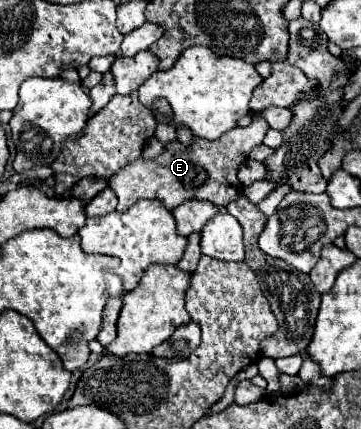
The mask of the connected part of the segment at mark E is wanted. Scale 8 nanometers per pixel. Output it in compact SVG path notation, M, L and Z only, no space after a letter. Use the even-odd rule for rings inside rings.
M253 113L253 125L233 127L217 141L195 139L189 147L175 141L153 161L139 157L137 161L119 169L119 173L109 179L109 187L119 199L117 211L127 211L139 199L159 199L169 211L189 199L209 201L215 207L227 207L227 203L239 199L239 195L243 193L243 185L237 179L237 171L247 159L249 151L263 143L263 135L267 133L267 129L267 121L261 115Z

